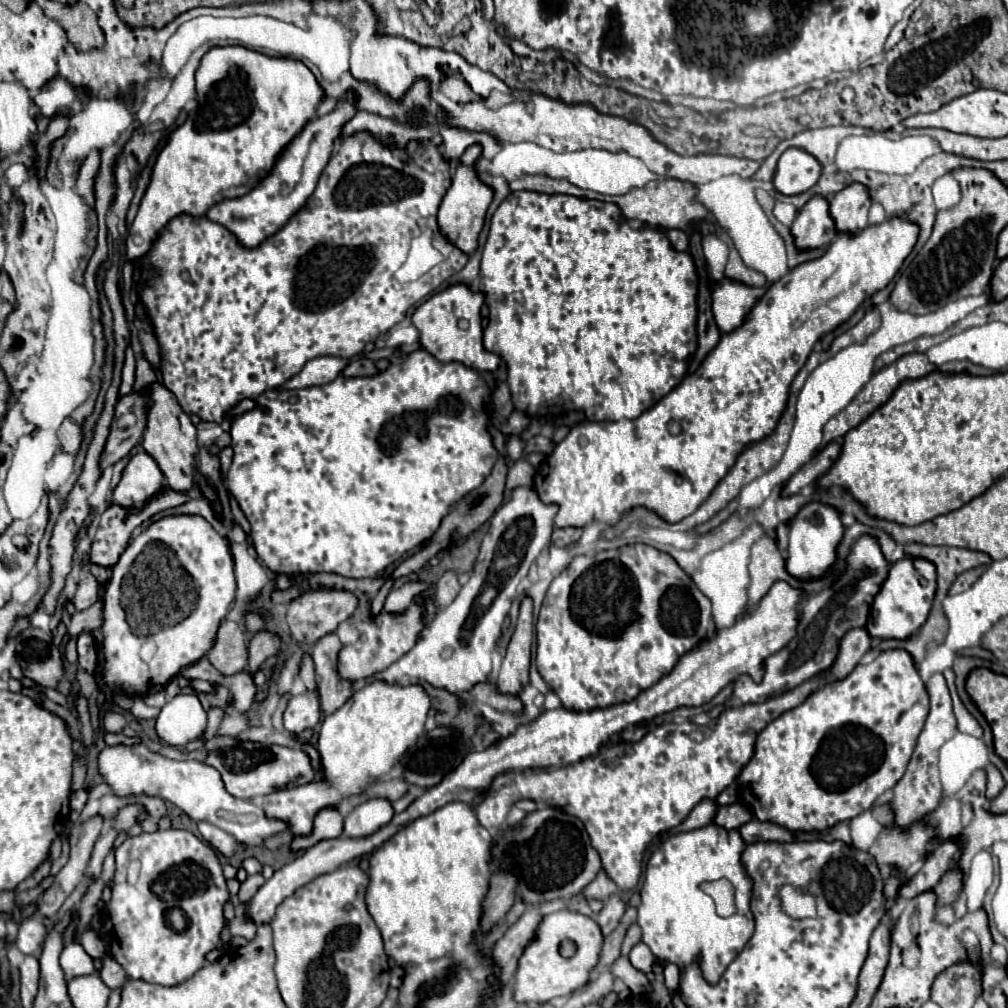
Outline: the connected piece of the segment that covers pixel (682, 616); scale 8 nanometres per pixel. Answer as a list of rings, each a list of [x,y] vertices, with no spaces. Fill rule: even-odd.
[[[630,544],[630,546],[622,546],[616,550],[602,550],[590,556],[576,556],[568,568],[552,580],[544,604],[540,608],[540,616],[536,622],[536,666],[540,676],[544,678],[544,682],[548,684],[548,688],[552,688],[562,706],[570,712],[586,712],[592,708],[608,708],[614,704],[622,704],[622,702],[630,702],[634,700],[642,690],[650,688],[652,684],[656,684],[664,674],[668,674],[676,662],[680,660],[682,654],[686,654],[690,648],[694,648],[700,640],[706,640],[710,636],[714,636],[716,626],[710,614],[710,600],[698,590],[698,586],[694,584],[694,580],[676,564],[676,560],[670,554],[664,554],[652,546],[646,544]]]

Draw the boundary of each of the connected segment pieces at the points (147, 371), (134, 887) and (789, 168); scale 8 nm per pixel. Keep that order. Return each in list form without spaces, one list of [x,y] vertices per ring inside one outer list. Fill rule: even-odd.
[[[140,352],[138,358],[136,358],[136,384],[134,384],[134,390],[144,390],[148,388],[152,382],[156,382],[158,376],[152,368],[152,364],[144,358],[144,354]]]
[[[156,830],[154,834],[146,834],[142,832],[140,836],[134,836],[134,838],[126,838],[118,848],[116,848],[116,872],[114,872],[114,878],[112,878],[112,898],[110,902],[106,904],[106,910],[104,910],[104,924],[102,924],[102,930],[100,930],[100,936],[106,944],[106,950],[108,954],[124,968],[126,976],[128,978],[134,978],[134,980],[144,980],[144,982],[152,982],[152,984],[160,984],[160,986],[178,986],[182,982],[186,982],[188,978],[192,978],[206,962],[206,954],[214,948],[220,946],[220,934],[222,934],[222,928],[228,924],[228,920],[224,918],[224,904],[230,900],[230,892],[226,888],[226,878],[224,878],[224,872],[222,872],[222,864],[220,864],[220,858],[218,858],[218,852],[202,842],[200,838],[196,838],[192,832],[188,830]],[[172,908],[180,908],[188,920],[188,926],[186,930],[182,932],[176,932],[176,930],[170,930],[170,926],[166,926],[166,914],[172,910]]]
[[[788,148],[780,160],[774,174],[774,186],[778,192],[792,196],[810,190],[820,178],[822,164],[802,148]]]

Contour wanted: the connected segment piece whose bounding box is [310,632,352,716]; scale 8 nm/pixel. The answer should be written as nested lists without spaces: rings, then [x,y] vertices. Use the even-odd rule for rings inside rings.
[[[332,632],[322,636],[310,650],[314,666],[316,666],[316,676],[318,676],[318,692],[322,698],[322,710],[326,716],[338,710],[352,694],[352,684],[348,680],[342,680],[336,670],[336,656],[340,648],[342,644],[338,636]]]

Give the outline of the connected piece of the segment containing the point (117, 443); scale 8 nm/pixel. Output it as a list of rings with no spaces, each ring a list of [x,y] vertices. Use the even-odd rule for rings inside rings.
[[[130,392],[118,400],[114,408],[114,420],[110,424],[110,434],[100,456],[102,470],[126,458],[130,450],[140,442],[142,430],[146,428],[146,410],[146,392]]]

